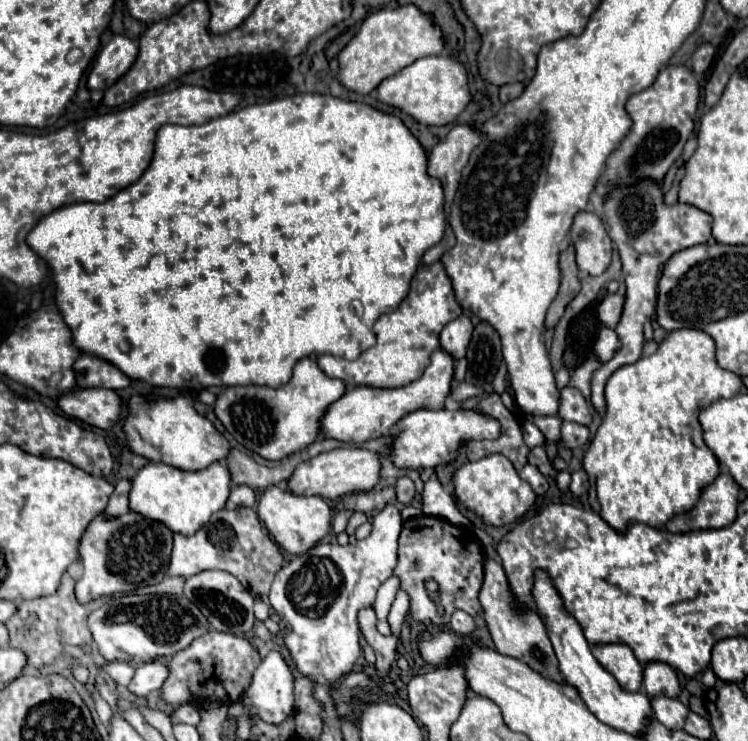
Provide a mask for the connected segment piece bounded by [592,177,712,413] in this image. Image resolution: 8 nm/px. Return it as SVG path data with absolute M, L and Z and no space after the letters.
M646 177L634 185L612 185L604 199L604 221L622 259L626 303L622 319L616 325L616 333L622 339L622 349L608 363L602 363L602 367L592 377L592 405L600 413L604 411L604 383L608 375L612 375L616 367L636 363L636 359L640 359L642 355L642 325L654 315L658 299L658 279L664 265L674 253L706 243L712 235L712 215L680 201L676 201L674 205L666 205L662 183L664 181L654 181Z

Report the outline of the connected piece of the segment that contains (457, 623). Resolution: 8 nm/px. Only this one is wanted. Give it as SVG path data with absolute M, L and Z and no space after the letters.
M456 611L454 615L452 615L452 631L456 633L456 635L462 635L462 637L466 637L466 635L472 635L474 633L474 629L476 629L476 625L474 625L474 619L468 615L468 613L464 613L464 611Z

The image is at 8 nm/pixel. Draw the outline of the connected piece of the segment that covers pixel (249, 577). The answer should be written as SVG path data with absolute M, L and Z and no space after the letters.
M240 507L236 511L222 509L214 513L212 519L194 535L176 533L168 575L180 575L188 579L206 569L222 569L232 573L254 597L264 599L282 563L284 553L274 543L274 539L262 529L256 511L250 507Z

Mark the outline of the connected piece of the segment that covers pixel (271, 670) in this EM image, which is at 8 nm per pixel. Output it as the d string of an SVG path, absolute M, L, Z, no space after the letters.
M270 651L268 657L256 667L252 683L244 691L242 701L262 721L272 723L272 725L280 725L282 721L286 721L294 713L294 695L292 695L292 689L294 689L294 677L292 677L290 667L286 665L286 661L282 659L282 655L278 651Z

